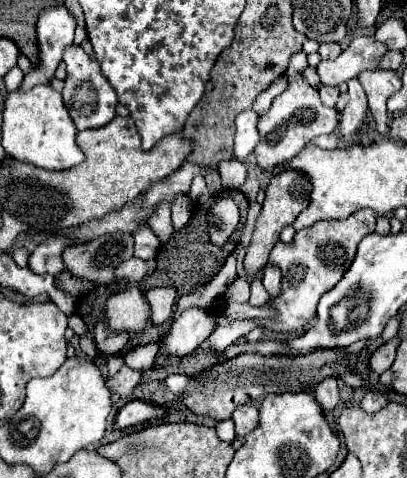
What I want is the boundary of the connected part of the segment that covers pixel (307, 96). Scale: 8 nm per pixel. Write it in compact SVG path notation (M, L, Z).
M299 51L295 55L291 55L289 65L285 69L285 77L287 77L287 89L277 95L271 103L271 107L259 117L257 129L259 129L259 145L255 147L255 155L257 155L257 163L261 169L273 169L277 165L281 165L283 161L289 161L291 157L295 157L295 153L299 153L299 149L303 145L307 145L311 139L315 139L317 135L323 133L331 133L337 129L337 109L325 107L319 99L319 91L313 89L303 77L301 73L307 69L307 53Z

